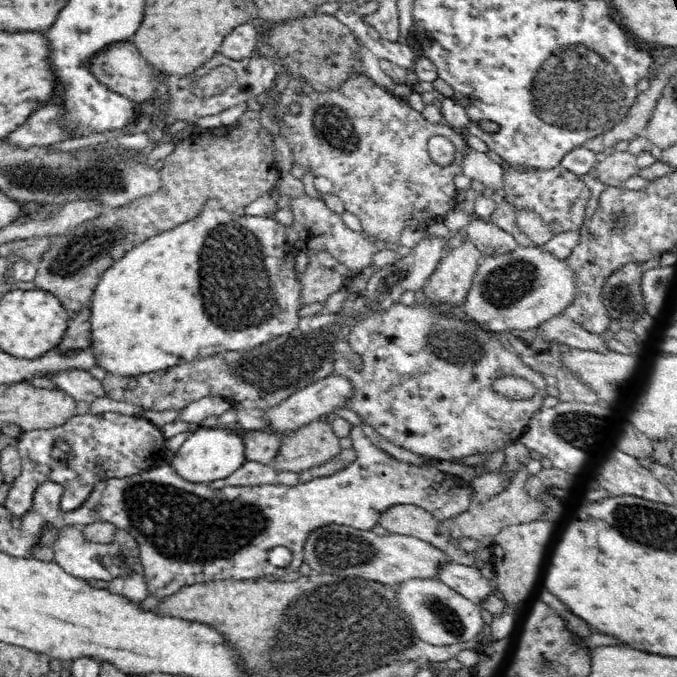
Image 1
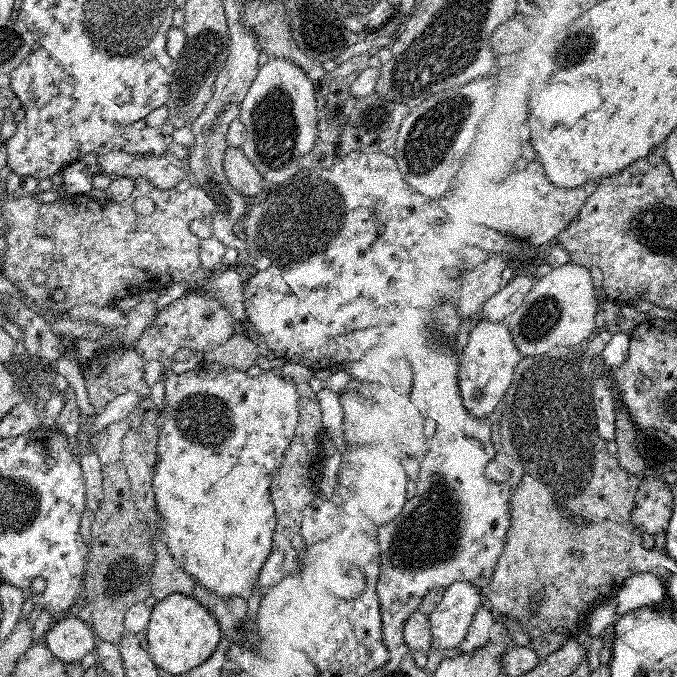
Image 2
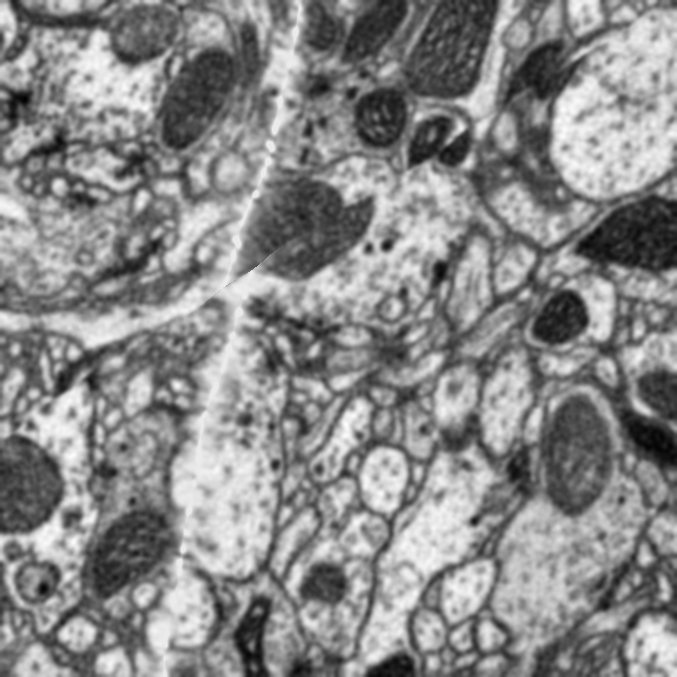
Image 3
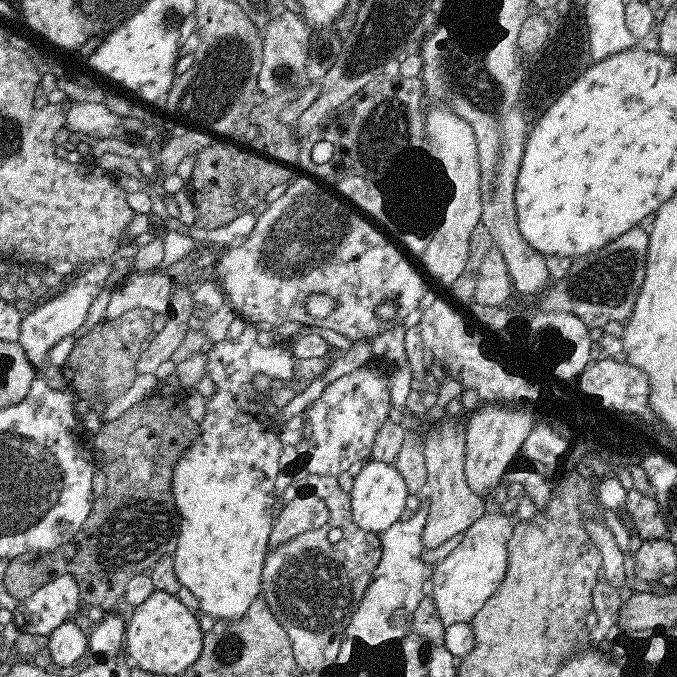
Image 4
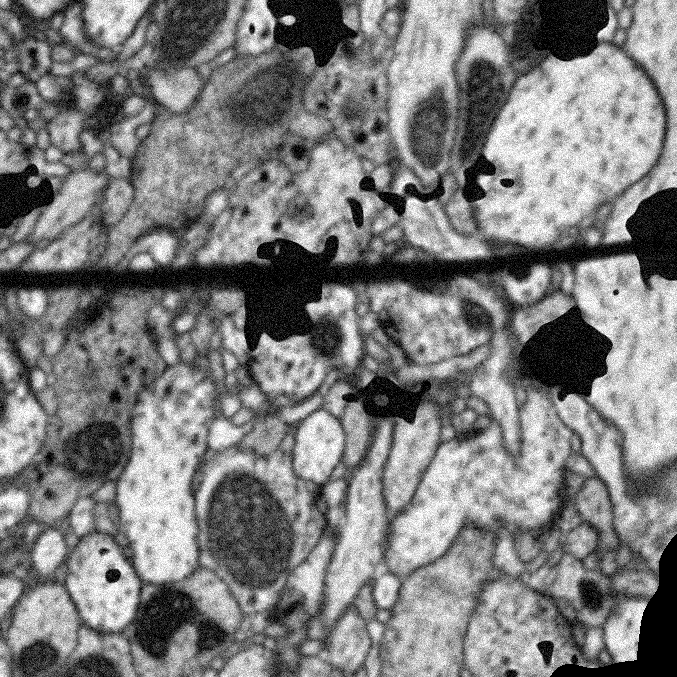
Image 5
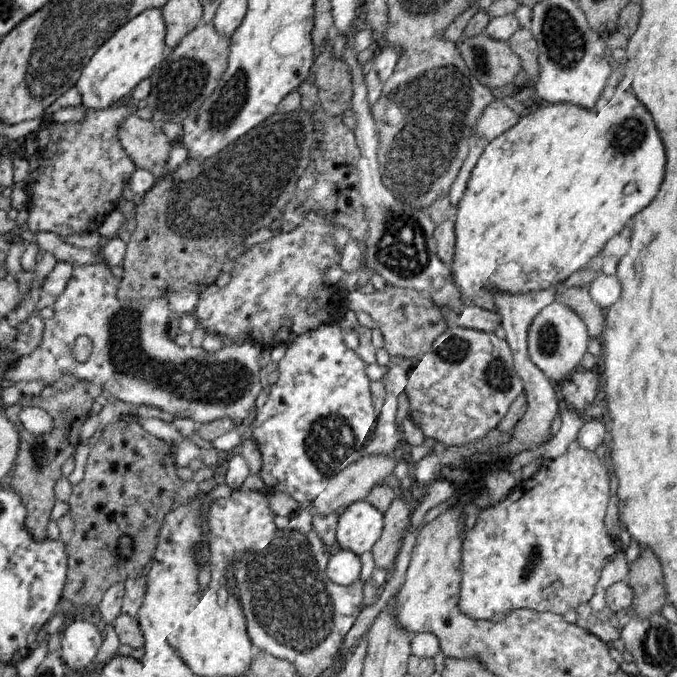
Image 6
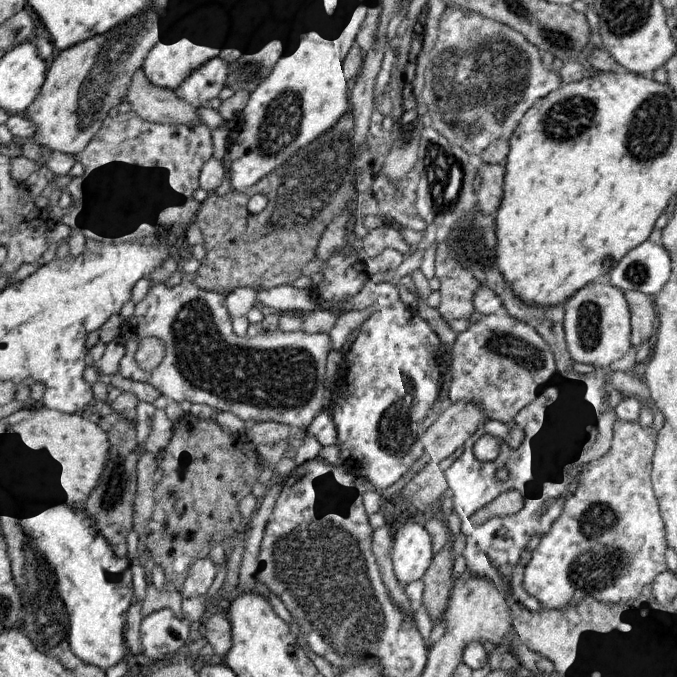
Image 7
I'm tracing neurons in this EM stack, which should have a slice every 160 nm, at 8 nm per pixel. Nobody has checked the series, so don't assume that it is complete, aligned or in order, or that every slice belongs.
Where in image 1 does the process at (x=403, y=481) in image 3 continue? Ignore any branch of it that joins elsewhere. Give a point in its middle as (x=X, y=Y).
(x=208, y=454)

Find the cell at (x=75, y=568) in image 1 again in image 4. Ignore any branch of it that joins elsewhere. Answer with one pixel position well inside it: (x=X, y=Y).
(x=464, y=581)

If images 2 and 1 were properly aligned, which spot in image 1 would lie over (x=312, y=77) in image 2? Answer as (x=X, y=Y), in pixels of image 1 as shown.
(x=589, y=297)

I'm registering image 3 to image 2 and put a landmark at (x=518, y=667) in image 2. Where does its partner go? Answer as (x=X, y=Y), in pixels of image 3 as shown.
(x=517, y=647)

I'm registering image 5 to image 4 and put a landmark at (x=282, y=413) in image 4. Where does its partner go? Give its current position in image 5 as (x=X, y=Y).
(x=223, y=345)

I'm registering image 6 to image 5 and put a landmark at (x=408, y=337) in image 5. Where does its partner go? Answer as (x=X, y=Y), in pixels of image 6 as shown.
(x=441, y=413)

